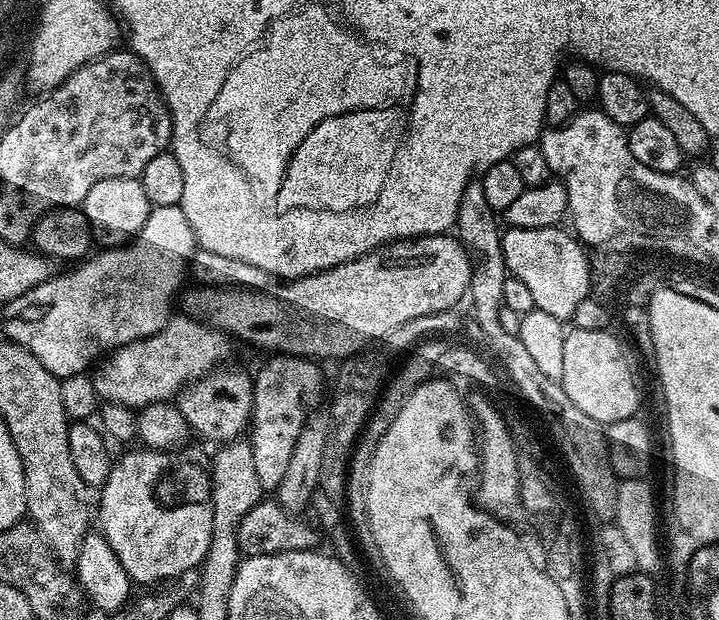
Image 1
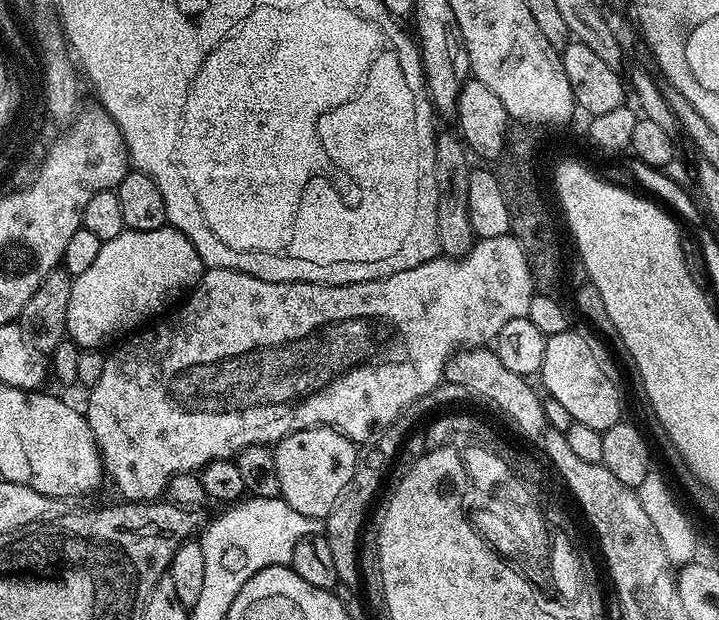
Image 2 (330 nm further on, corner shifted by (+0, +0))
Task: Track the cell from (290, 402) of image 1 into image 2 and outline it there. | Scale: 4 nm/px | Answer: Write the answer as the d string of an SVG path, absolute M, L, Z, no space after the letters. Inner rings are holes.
M307 428L282 438L275 445L274 455L280 499L294 506L298 514L323 521L331 514L332 508L352 481L358 448L350 438L333 428Z

